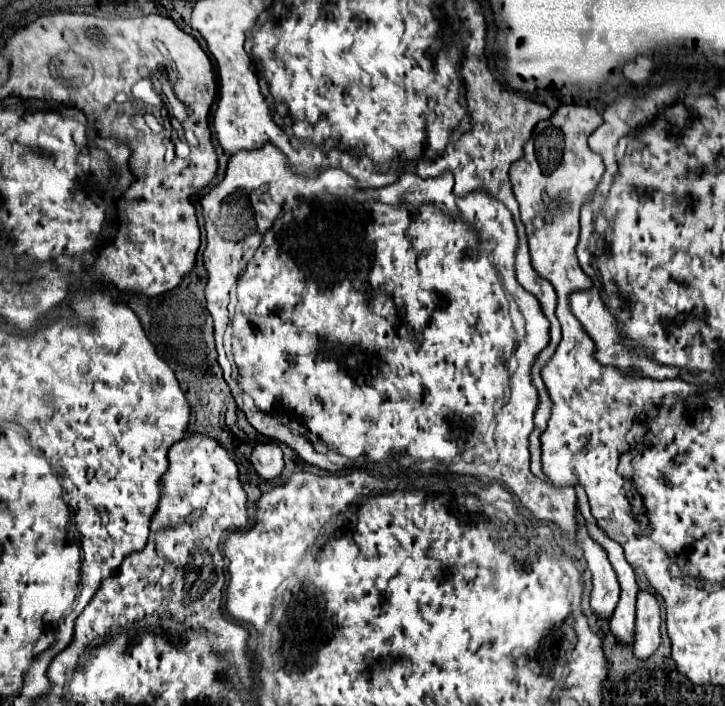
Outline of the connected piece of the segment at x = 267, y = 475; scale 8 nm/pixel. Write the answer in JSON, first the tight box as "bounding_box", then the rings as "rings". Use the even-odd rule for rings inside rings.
{"bounding_box":[250,442,284,480],"rings":[[[264,442],[258,444],[250,456],[256,472],[264,480],[276,480],[282,474],[284,460],[282,460],[282,450],[274,442]]]}

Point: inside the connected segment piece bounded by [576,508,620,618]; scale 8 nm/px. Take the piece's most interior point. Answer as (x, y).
(606, 590)

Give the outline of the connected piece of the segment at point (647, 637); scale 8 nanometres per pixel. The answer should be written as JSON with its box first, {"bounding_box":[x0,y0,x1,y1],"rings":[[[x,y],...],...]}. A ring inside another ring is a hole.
{"bounding_box":[634,590,660,658],"rings":[[[646,590],[638,592],[636,628],[634,628],[634,654],[648,658],[660,646],[660,604],[656,596]]]}

